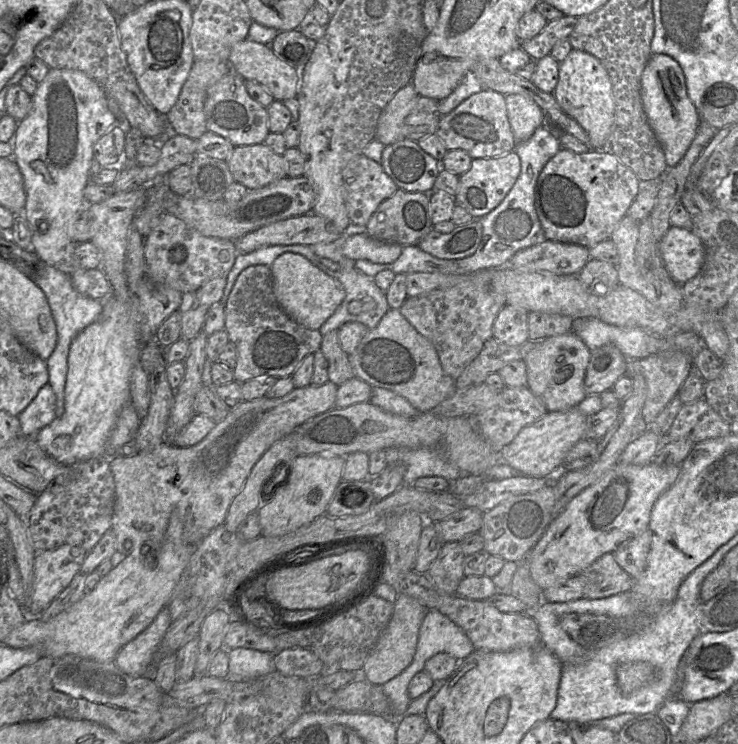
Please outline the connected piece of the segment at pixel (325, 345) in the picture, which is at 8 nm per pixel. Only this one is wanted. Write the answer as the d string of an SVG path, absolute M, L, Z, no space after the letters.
M333 330L323 336L320 349L328 363L328 378L330 382L340 386L355 377L349 356L340 345L338 330Z

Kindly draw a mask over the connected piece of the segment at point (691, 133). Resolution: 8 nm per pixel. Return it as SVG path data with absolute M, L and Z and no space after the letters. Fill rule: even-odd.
M667 54L650 56L641 77L641 100L649 124L663 147L667 166L676 166L694 140L701 118L688 96L684 72L675 59Z

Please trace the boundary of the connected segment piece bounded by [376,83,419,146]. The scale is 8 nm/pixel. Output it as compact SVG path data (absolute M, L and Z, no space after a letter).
M411 83L401 88L380 115L376 140L388 146L405 139L402 132L404 121L416 105L418 98L419 94Z

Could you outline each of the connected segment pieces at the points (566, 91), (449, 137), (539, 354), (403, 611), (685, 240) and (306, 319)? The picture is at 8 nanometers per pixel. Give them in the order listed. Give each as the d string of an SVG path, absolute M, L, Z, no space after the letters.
M572 49L559 63L559 79L553 94L561 110L587 132L591 149L607 150L615 102L611 79L602 63L589 53Z
M485 88L444 115L435 134L448 150L461 149L472 159L498 157L515 150L516 147L508 120L505 95Z
M573 332L542 339L523 359L527 368L527 386L548 412L577 407L587 397L584 376L590 357L591 351Z
M405 595L398 596L393 605L392 617L365 660L360 673L365 680L375 685L383 685L400 674L411 663L416 650L419 629L427 612L418 601Z
M671 226L659 248L665 269L680 285L693 279L704 264L703 243L692 230Z
M287 252L271 266L273 291L281 308L299 325L318 330L333 315L345 298L342 284L300 254Z

